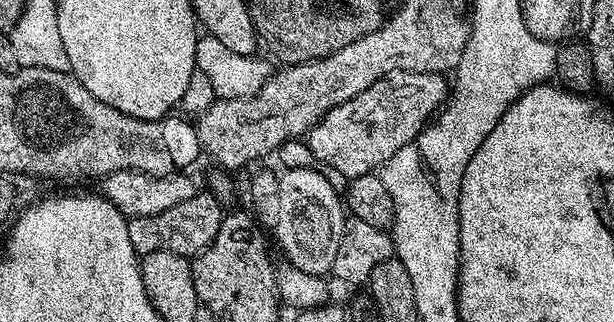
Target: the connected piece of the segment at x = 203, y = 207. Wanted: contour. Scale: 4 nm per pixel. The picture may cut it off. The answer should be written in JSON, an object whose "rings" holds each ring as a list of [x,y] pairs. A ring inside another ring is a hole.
{"rings":[[[212,192],[193,194],[182,197],[175,208],[167,208],[167,212],[159,212],[155,216],[139,216],[129,219],[129,235],[131,248],[135,248],[138,256],[151,252],[175,252],[190,260],[197,257],[215,240],[215,232],[219,232],[219,224],[223,217],[222,199]]]}

